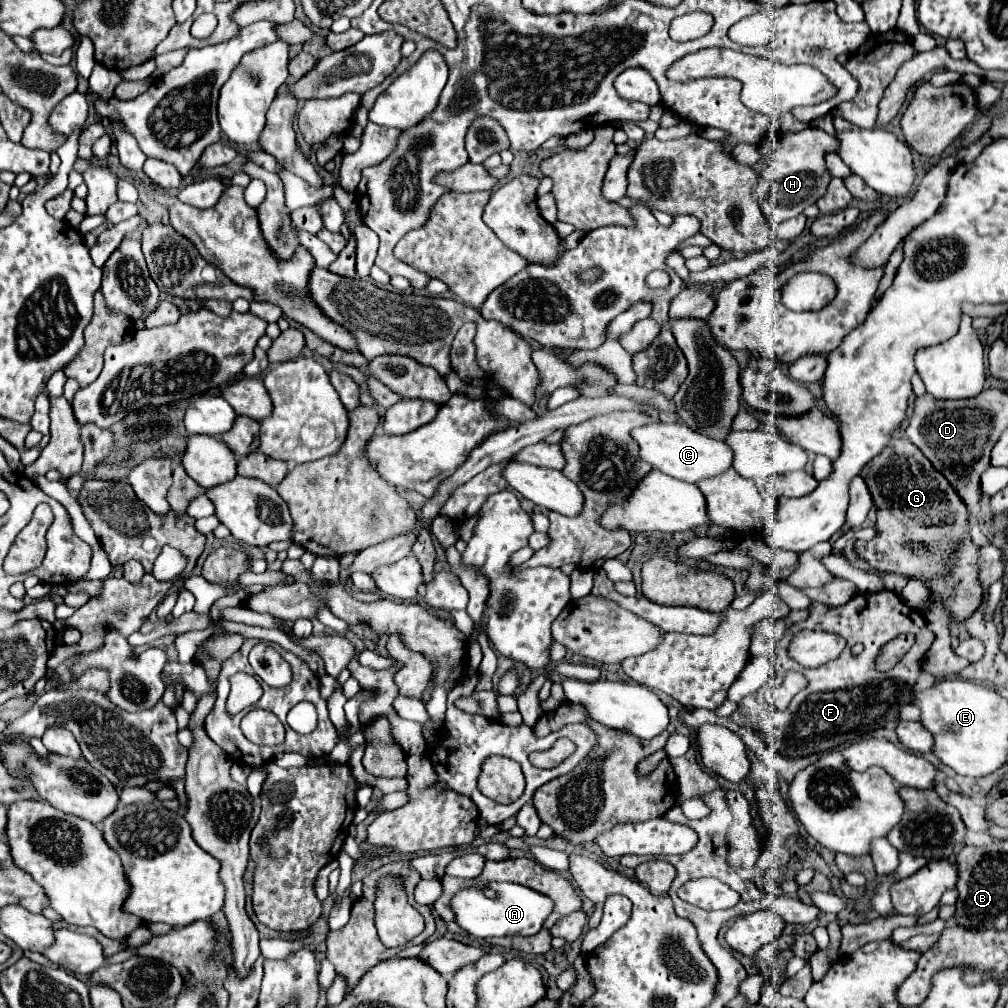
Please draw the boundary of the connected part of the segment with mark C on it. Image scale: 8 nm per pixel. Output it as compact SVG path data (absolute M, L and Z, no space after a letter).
M658 422L658 424L638 426L630 432L630 436L640 448L640 460L648 462L656 470L678 480L698 482L702 478L716 476L732 466L732 450L724 442L696 434L686 424L680 422L672 422L672 424Z

